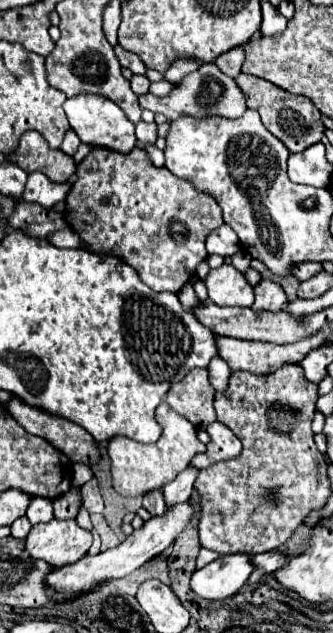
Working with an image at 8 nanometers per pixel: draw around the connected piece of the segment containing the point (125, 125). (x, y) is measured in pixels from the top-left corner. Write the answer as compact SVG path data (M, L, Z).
M78 94L64 102L64 112L70 120L72 130L80 136L82 142L88 142L94 146L104 146L104 148L110 148L110 150L116 150L122 154L128 154L136 146L134 124L108 98L102 98L98 94Z

